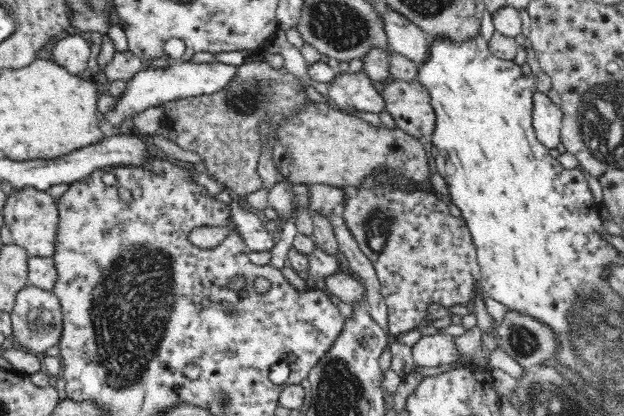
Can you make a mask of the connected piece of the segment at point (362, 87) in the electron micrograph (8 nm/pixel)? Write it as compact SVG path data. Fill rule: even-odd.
M363 70L358 73L339 72L324 90L341 110L351 111L353 108L379 114L386 107L386 102L373 83Z

